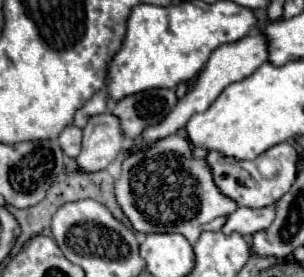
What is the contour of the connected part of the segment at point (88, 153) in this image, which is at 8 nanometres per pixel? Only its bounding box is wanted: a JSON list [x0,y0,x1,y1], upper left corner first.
[77,113,123,173]

